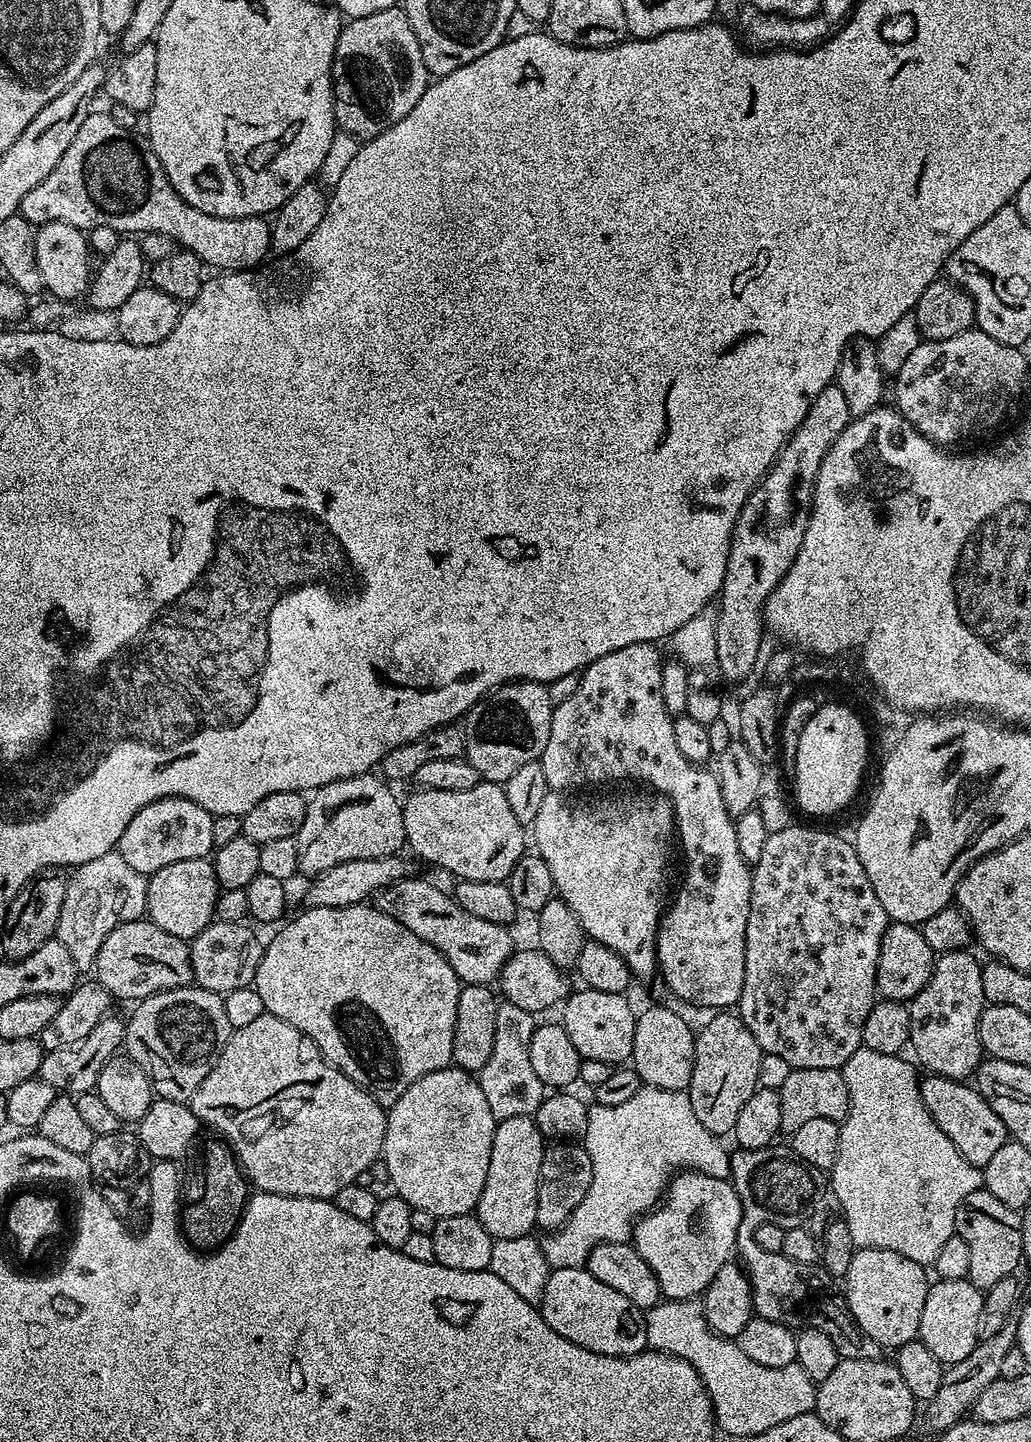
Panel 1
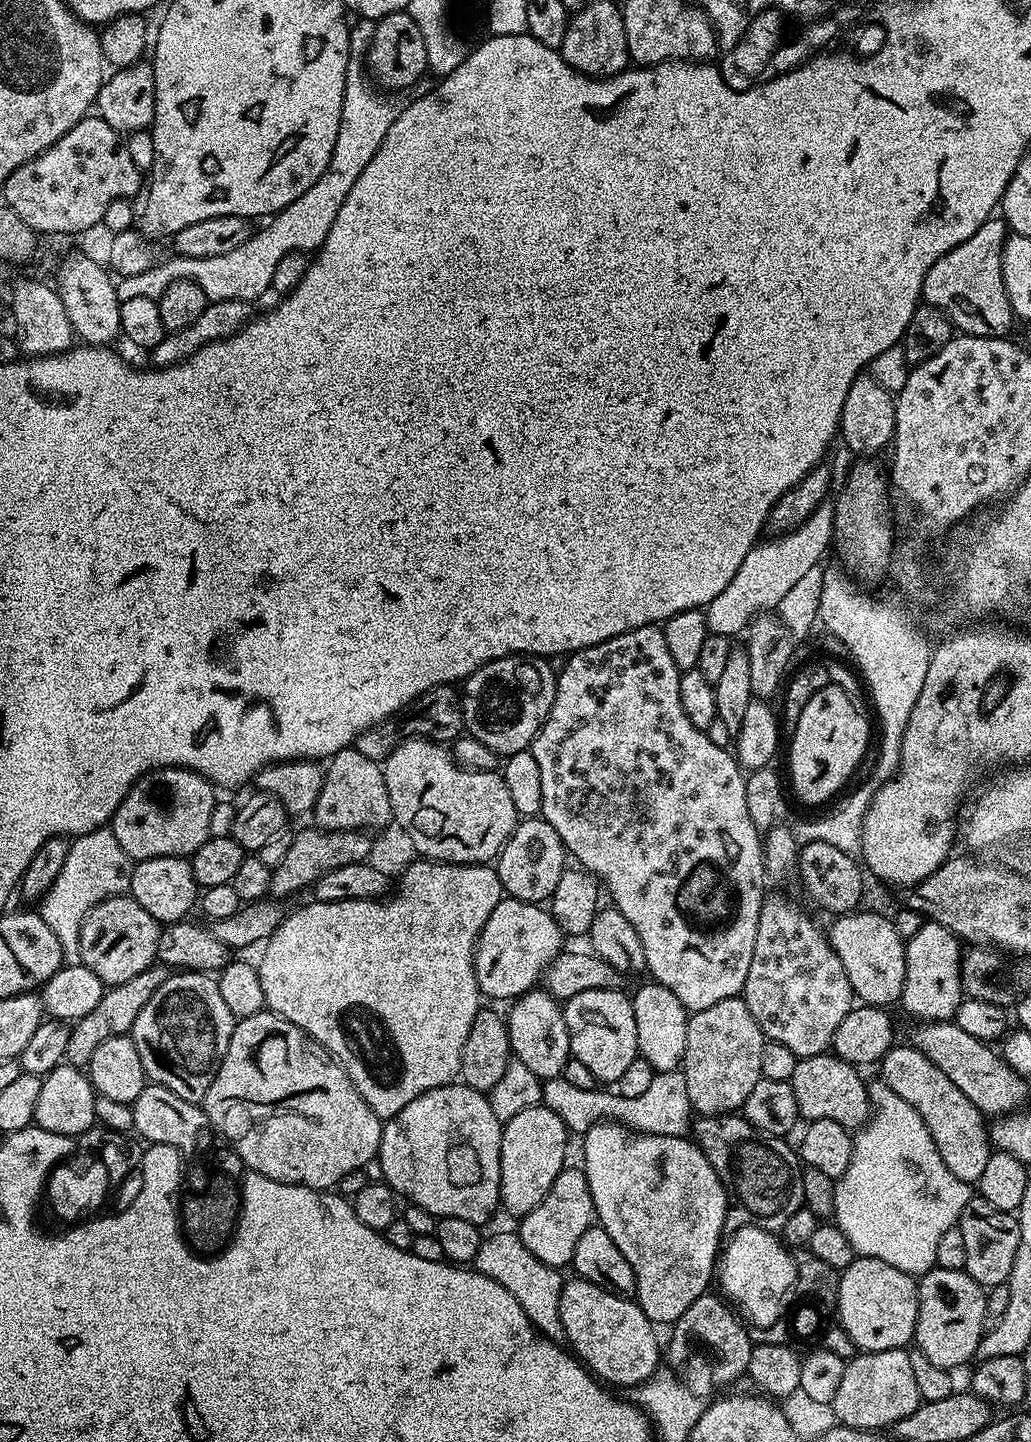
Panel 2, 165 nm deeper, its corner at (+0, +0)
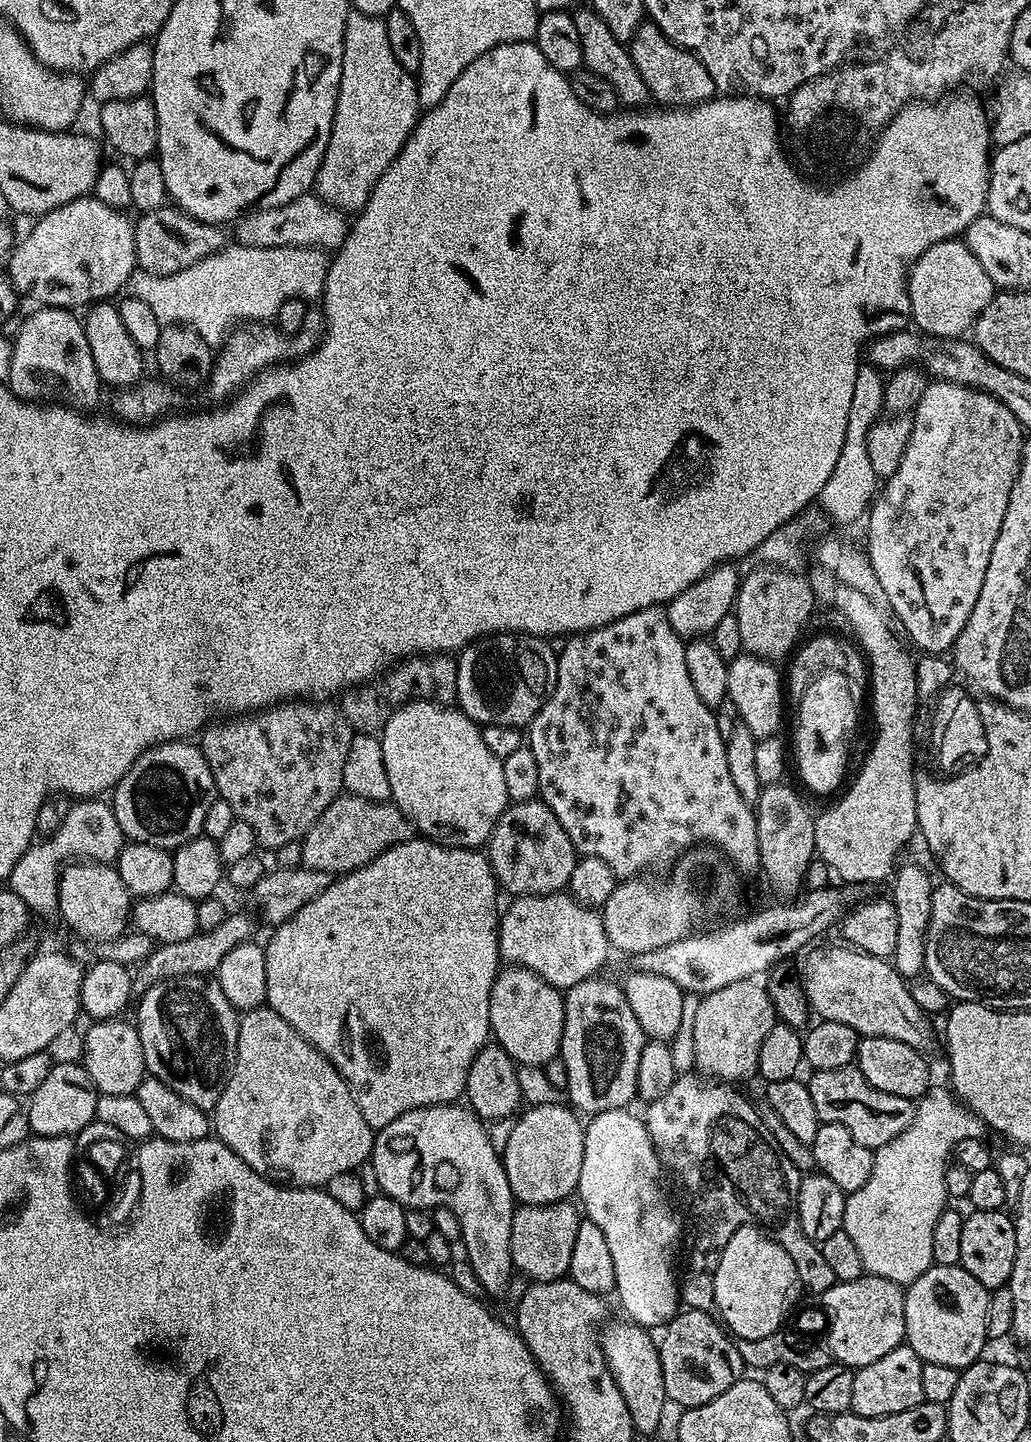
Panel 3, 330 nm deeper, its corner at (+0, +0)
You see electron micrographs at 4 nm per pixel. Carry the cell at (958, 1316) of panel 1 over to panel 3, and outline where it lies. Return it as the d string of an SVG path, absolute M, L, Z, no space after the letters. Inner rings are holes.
M933 1264L913 1282L907 1285L904 1293L906 1306L906 1330L904 1339L912 1347L914 1354L925 1364L938 1362L938 1366L954 1366L961 1370L976 1363L985 1355L984 1344L989 1343L986 1330L986 1310L988 1309L989 1289L974 1278L959 1264Z

